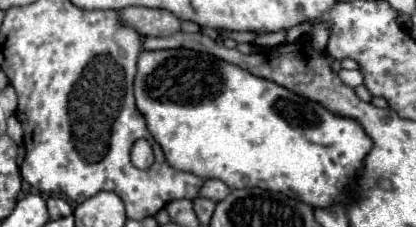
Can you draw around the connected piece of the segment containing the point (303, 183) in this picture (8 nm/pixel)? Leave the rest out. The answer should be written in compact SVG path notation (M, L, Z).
M190 49L142 51L134 79L134 97L148 131L174 169L194 173L202 179L220 179L232 189L244 189L244 185L276 189L312 207L332 205L332 201L346 203L346 189L354 187L354 177L372 147L370 137L358 121L336 117L322 105L272 81L264 81L246 69Z

